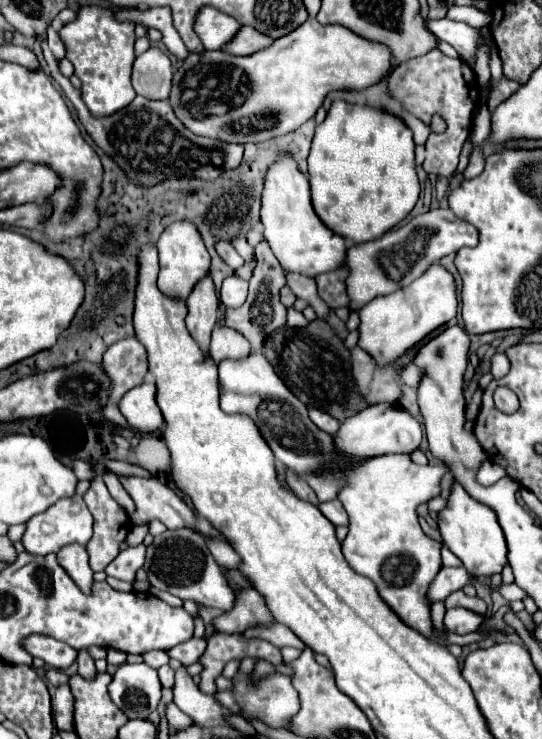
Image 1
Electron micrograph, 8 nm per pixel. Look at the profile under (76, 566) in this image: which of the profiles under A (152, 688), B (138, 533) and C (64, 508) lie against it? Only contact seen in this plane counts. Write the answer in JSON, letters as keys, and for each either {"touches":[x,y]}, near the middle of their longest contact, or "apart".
{"A":"apart","B":"apart","C":{"touches":[72,543]}}

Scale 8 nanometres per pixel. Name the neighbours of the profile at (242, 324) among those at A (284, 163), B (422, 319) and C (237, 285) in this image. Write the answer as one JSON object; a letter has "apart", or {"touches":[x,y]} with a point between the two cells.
{"A":{"touches":[276,258]},"B":"apart","C":{"touches":[245,298]}}

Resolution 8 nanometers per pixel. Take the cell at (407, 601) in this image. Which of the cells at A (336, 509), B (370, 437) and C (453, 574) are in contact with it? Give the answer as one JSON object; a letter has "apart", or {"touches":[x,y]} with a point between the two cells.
{"A":{"touches":[345,510]},"B":{"touches":[377,455]},"C":{"touches":[429,585]}}

